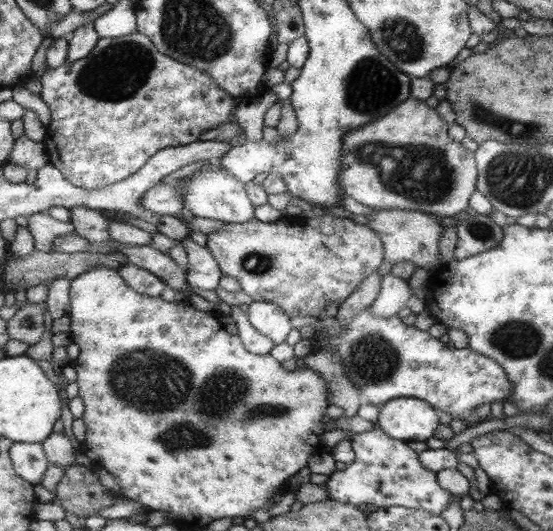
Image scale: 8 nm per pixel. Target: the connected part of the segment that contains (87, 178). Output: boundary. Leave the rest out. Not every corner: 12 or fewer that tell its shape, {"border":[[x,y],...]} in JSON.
{"border":[[138,32],[40,76],[49,164],[138,172],[238,106]]}

